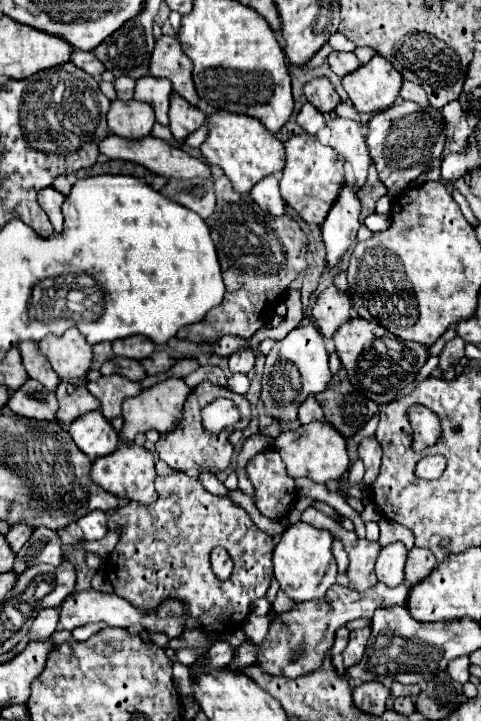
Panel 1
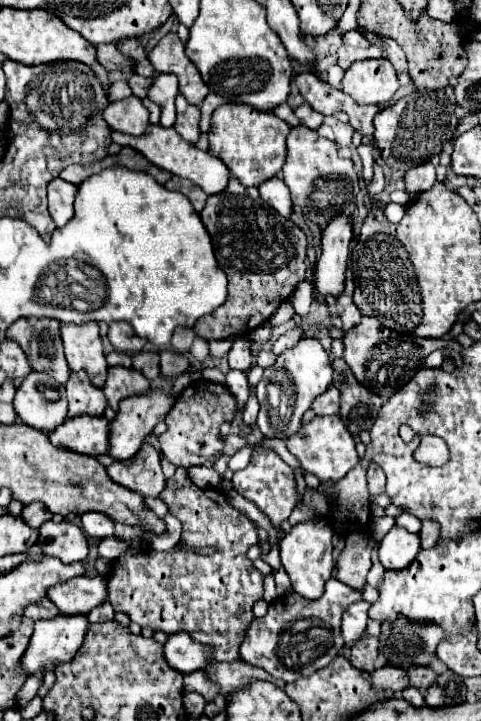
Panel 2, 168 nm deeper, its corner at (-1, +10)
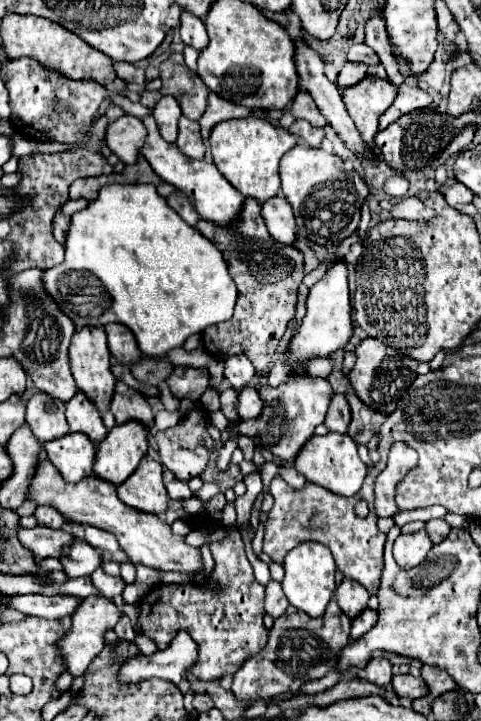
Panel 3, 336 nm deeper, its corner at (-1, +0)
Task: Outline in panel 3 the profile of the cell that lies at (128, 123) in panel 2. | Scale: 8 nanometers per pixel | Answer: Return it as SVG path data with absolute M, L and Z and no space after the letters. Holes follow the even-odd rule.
M124 114L106 128L106 146L124 164L136 164L144 140L146 140L146 128L136 116Z

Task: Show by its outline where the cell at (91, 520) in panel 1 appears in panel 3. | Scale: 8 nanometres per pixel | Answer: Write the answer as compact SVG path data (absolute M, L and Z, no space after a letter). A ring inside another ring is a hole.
M86 526L86 542L98 550L106 550L106 552L116 552L120 546L118 546L118 540L110 534L110 532L104 532L104 530L98 530L94 526Z

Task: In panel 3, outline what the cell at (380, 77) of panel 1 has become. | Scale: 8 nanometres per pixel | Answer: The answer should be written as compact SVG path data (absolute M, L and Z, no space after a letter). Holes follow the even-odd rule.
M366 76L358 86L342 90L342 98L364 142L372 144L378 132L378 118L394 102L396 88L388 80Z

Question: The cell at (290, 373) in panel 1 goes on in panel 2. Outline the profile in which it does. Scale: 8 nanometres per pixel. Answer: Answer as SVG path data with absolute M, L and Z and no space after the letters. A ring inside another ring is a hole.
M302 336L292 348L284 350L276 364L264 370L264 376L258 384L258 428L264 436L288 438L300 430L302 414L310 408L312 400L322 394L332 384L332 364L328 352L322 348L320 340Z

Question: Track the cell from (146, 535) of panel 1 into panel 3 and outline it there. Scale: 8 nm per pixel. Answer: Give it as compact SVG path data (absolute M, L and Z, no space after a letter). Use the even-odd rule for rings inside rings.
M238 528L228 530L228 538L210 544L216 560L212 584L208 586L158 586L140 602L142 634L152 638L158 650L170 646L180 630L186 630L198 644L198 660L190 672L200 680L220 680L234 674L242 660L256 656L268 640L264 626L264 586L256 582L244 552Z

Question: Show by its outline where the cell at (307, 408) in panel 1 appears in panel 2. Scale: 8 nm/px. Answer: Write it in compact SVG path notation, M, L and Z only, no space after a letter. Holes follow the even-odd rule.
M328 386L326 392L322 392L318 398L312 402L312 410L316 414L338 414L338 404L340 404L340 392L334 386Z

